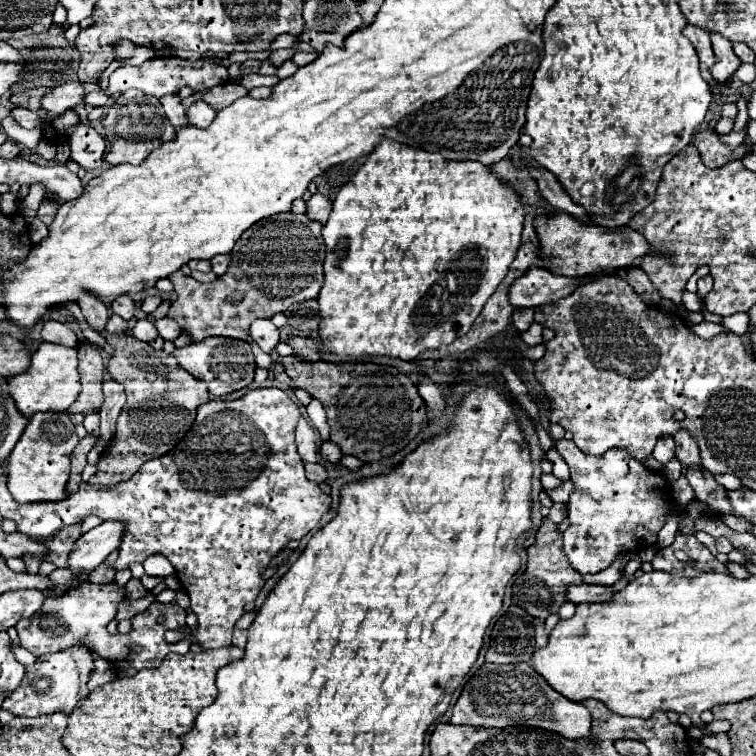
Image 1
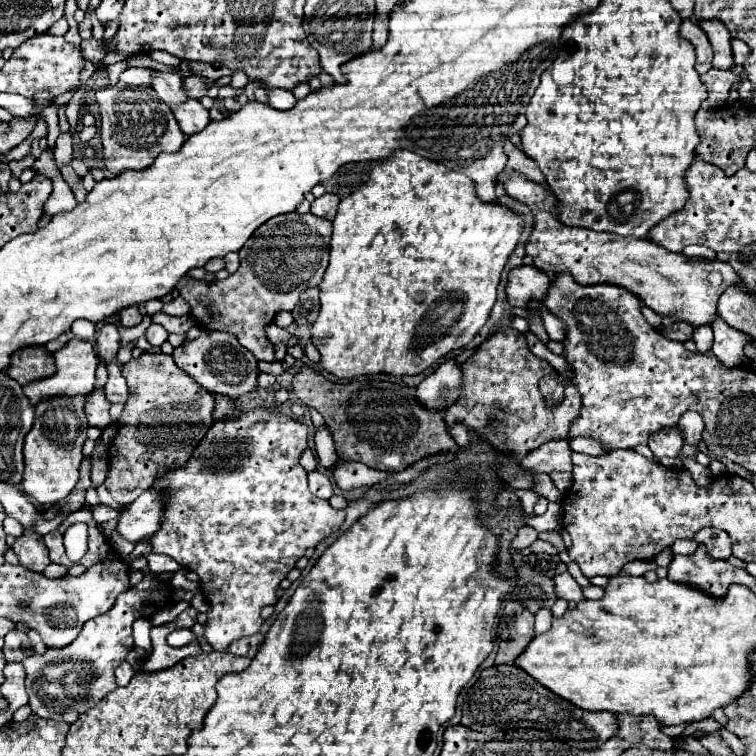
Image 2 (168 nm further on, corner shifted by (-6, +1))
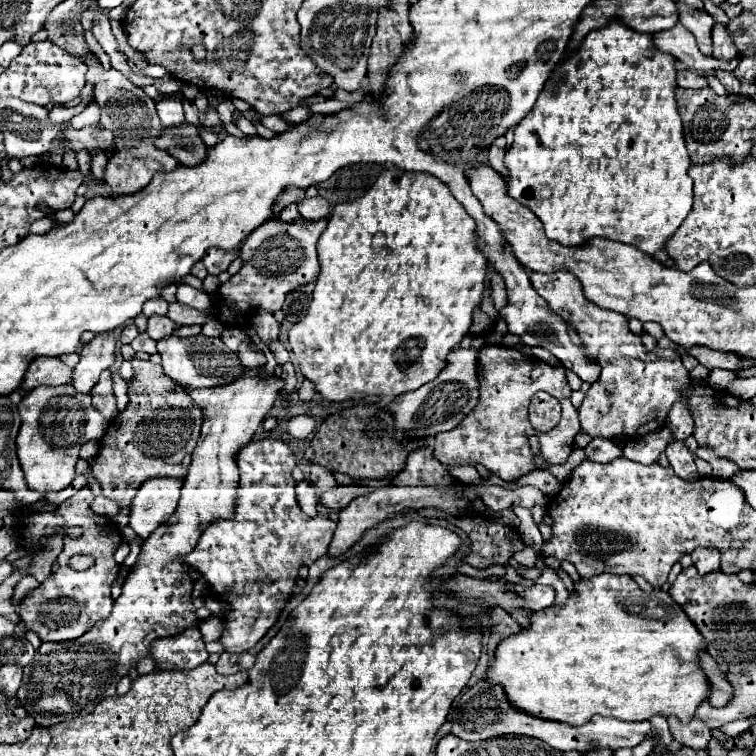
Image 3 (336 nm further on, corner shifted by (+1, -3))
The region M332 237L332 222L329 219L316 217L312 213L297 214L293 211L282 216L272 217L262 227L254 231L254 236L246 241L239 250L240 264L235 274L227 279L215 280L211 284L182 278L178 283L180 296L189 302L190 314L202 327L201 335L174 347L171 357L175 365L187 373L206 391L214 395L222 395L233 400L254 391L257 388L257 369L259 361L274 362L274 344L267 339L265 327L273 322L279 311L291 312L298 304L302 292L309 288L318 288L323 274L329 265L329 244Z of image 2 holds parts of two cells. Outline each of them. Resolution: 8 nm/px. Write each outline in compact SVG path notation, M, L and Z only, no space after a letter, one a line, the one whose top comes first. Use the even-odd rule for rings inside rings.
M293 211L272 217L239 250L240 264L235 274L211 284L182 278L178 293L189 302L190 314L202 328L227 331L259 361L274 362L274 344L267 339L265 327L279 311L291 312L302 292L321 284L329 265L331 237L332 222L310 212L301 215Z
M202 328L201 335L196 339L174 348L171 357L175 365L211 394L238 400L257 388L257 374L260 372L257 369L258 359L227 331Z

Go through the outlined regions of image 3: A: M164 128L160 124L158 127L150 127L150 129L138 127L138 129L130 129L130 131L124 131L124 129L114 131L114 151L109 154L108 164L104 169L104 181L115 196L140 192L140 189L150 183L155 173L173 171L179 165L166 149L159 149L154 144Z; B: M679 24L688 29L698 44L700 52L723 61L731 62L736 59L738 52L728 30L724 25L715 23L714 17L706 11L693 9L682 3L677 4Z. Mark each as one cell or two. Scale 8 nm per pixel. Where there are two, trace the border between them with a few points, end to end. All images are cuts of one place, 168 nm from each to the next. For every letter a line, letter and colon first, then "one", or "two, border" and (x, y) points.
A: one
B: two, border (715, 23), (711, 28), (711, 55)

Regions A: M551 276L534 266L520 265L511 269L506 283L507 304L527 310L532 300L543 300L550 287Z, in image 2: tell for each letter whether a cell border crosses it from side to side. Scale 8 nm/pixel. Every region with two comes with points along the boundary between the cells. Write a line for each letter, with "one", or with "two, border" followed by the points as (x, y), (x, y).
A: one

